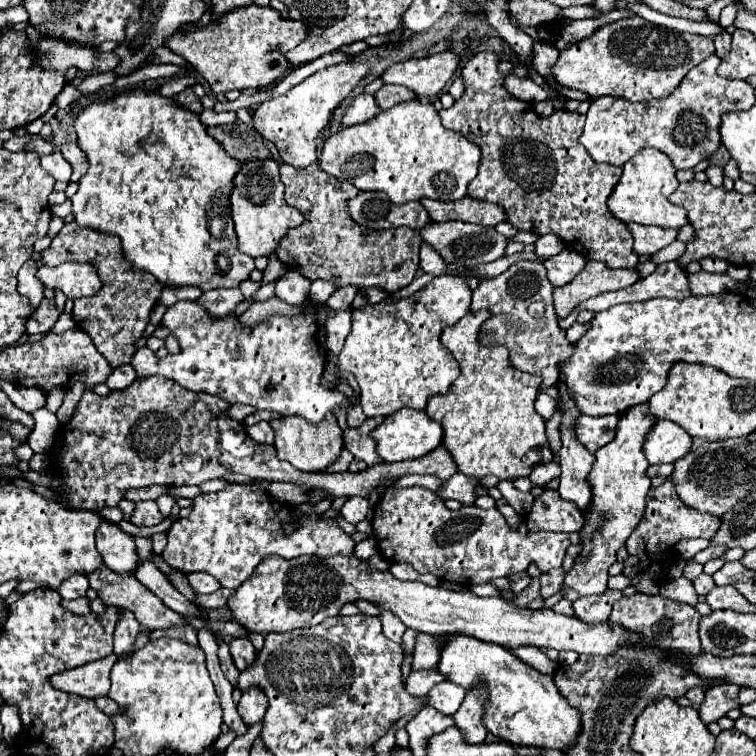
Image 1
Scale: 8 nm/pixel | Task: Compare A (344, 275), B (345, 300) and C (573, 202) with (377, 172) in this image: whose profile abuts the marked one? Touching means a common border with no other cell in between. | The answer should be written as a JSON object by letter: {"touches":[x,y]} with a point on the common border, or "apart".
{"A":{"touches":[336,177]},"B":"apart","C":{"touches":[468,140]}}

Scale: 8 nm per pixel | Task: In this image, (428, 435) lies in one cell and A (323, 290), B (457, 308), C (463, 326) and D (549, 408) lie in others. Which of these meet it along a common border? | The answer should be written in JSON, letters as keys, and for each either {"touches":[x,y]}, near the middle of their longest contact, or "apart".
{"A":"apart","B":{"touches":[403,408]},"C":{"touches":[438,422]},"D":"apart"}

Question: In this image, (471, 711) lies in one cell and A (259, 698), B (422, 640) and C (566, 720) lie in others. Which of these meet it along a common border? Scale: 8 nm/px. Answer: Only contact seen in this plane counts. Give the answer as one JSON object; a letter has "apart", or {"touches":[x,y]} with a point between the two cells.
{"A":"apart","B":"apart","C":{"touches":[485,702]}}

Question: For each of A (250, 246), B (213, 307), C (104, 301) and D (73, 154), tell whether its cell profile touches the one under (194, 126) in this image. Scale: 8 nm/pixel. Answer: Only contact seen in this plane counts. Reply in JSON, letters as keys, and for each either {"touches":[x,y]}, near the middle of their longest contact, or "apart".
{"A":{"touches":[232,217]},"B":{"touches":[221,287]},"C":{"touches":[122,250]},"D":{"touches":[86,160]}}

